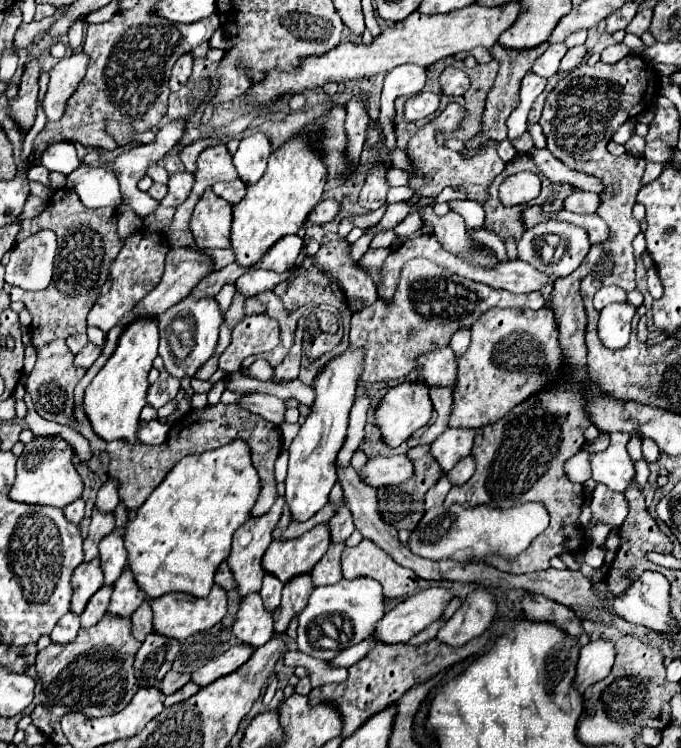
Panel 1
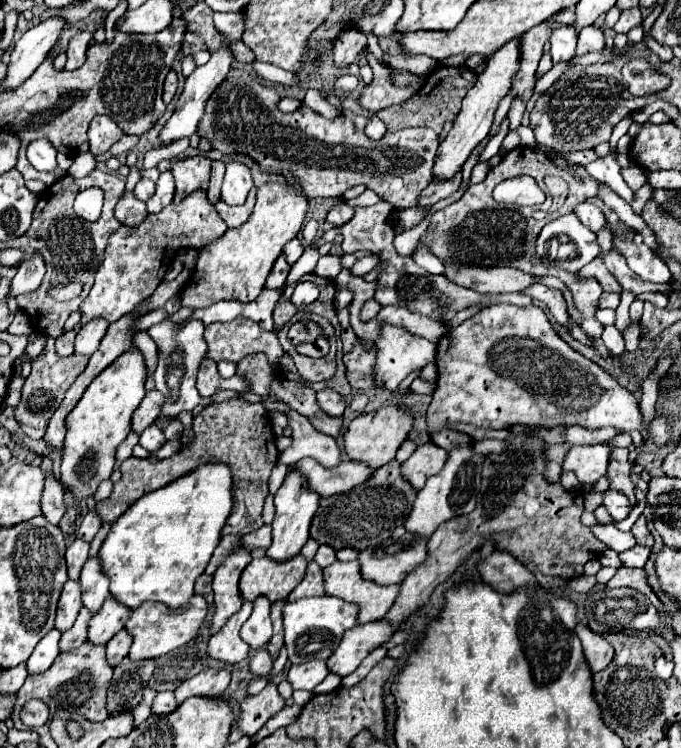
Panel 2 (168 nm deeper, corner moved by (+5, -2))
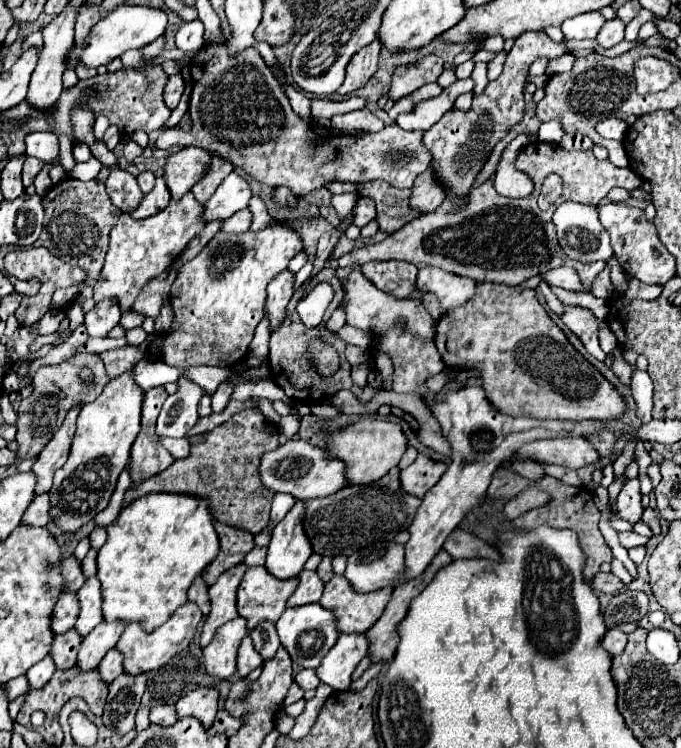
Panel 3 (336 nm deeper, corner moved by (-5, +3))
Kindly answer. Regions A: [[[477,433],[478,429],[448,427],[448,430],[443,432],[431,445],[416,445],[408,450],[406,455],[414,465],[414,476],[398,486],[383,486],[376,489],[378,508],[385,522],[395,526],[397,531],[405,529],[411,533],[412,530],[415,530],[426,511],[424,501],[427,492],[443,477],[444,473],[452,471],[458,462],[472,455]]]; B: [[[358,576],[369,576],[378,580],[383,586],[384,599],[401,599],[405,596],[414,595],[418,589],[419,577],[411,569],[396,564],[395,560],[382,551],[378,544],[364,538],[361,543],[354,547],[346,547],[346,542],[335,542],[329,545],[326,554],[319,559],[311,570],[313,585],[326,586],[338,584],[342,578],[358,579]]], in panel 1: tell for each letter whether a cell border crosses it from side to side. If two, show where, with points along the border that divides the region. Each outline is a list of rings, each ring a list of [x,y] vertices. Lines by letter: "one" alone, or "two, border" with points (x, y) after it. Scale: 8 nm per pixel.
A: two, border (430, 445), (429, 452), (444, 472)
B: two, border (346, 547), (340, 555), (340, 567), (343, 577)

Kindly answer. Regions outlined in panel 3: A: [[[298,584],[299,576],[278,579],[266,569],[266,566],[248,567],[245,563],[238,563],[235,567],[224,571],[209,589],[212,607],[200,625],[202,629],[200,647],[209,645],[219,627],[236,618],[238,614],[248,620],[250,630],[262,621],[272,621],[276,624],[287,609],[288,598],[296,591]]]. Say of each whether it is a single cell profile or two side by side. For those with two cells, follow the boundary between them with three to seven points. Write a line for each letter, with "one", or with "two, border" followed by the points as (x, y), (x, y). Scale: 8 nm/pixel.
A: two, border (249, 567), (237, 586), (236, 608), (238, 613)

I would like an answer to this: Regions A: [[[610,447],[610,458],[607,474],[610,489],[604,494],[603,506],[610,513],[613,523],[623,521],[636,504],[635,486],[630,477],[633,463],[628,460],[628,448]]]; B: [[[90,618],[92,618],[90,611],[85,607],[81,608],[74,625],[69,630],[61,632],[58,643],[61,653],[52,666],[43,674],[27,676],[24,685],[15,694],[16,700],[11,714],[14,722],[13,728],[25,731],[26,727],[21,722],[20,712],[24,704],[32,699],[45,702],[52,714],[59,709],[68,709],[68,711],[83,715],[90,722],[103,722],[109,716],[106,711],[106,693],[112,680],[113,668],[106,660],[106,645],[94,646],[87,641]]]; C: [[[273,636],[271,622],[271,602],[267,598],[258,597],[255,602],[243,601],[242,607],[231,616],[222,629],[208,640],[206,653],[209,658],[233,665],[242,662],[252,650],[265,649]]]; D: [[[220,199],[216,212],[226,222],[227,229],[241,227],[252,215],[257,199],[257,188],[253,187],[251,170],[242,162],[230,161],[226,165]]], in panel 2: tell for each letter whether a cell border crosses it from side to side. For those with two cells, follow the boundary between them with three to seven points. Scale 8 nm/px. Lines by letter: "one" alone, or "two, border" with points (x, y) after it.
A: two, border (610, 489), (617, 489), (622, 492), (633, 504)
B: two, border (87, 641), (84, 641), (75, 649), (61, 653)
C: two, border (253, 603), (251, 613), (240, 629), (240, 636), (250, 649)
D: two, border (252, 186), (245, 200), (240, 205), (229, 205), (220, 199)

